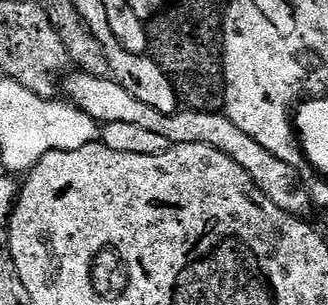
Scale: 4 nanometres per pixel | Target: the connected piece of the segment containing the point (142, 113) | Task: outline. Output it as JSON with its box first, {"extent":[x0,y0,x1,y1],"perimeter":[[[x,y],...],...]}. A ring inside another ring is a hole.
{"extent":[64,69,312,216],"perimeter":[[[77,69],[71,70],[65,76],[64,95],[69,102],[84,113],[88,113],[88,117],[92,117],[99,125],[110,122],[140,125],[141,128],[166,138],[170,145],[203,143],[212,149],[220,149],[220,153],[232,157],[232,161],[236,161],[236,165],[240,165],[240,169],[244,169],[244,173],[252,177],[256,189],[260,189],[260,193],[264,193],[264,197],[268,197],[272,205],[280,205],[280,209],[284,209],[290,215],[305,216],[305,211],[312,207],[307,184],[302,184],[303,176],[298,170],[288,165],[288,161],[280,161],[280,157],[268,153],[268,149],[264,149],[260,141],[252,141],[252,137],[248,137],[248,133],[244,133],[244,129],[239,129],[224,113],[180,109],[176,113],[165,115],[151,109],[149,105],[144,105],[144,101],[139,101],[137,97],[132,97],[132,93],[128,93],[128,89],[124,89],[124,85],[120,85],[115,79],[106,75],[89,75]]]}

